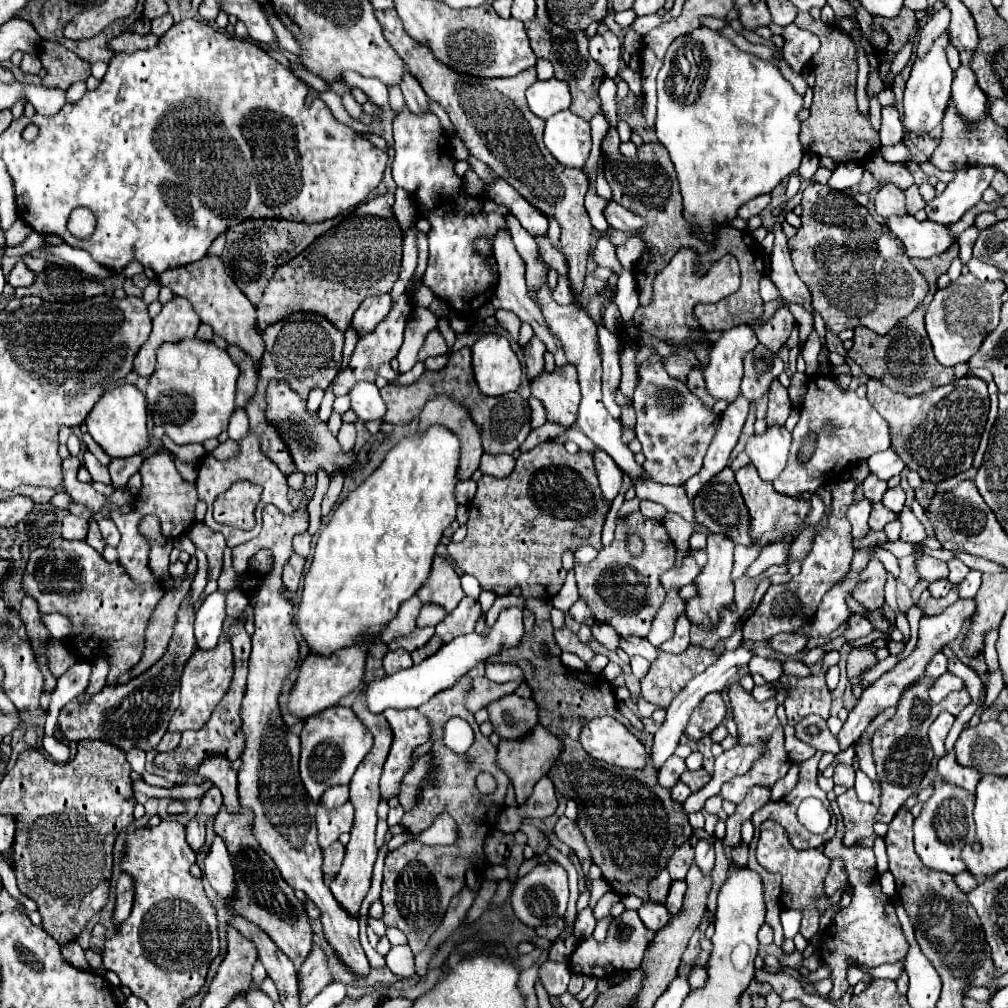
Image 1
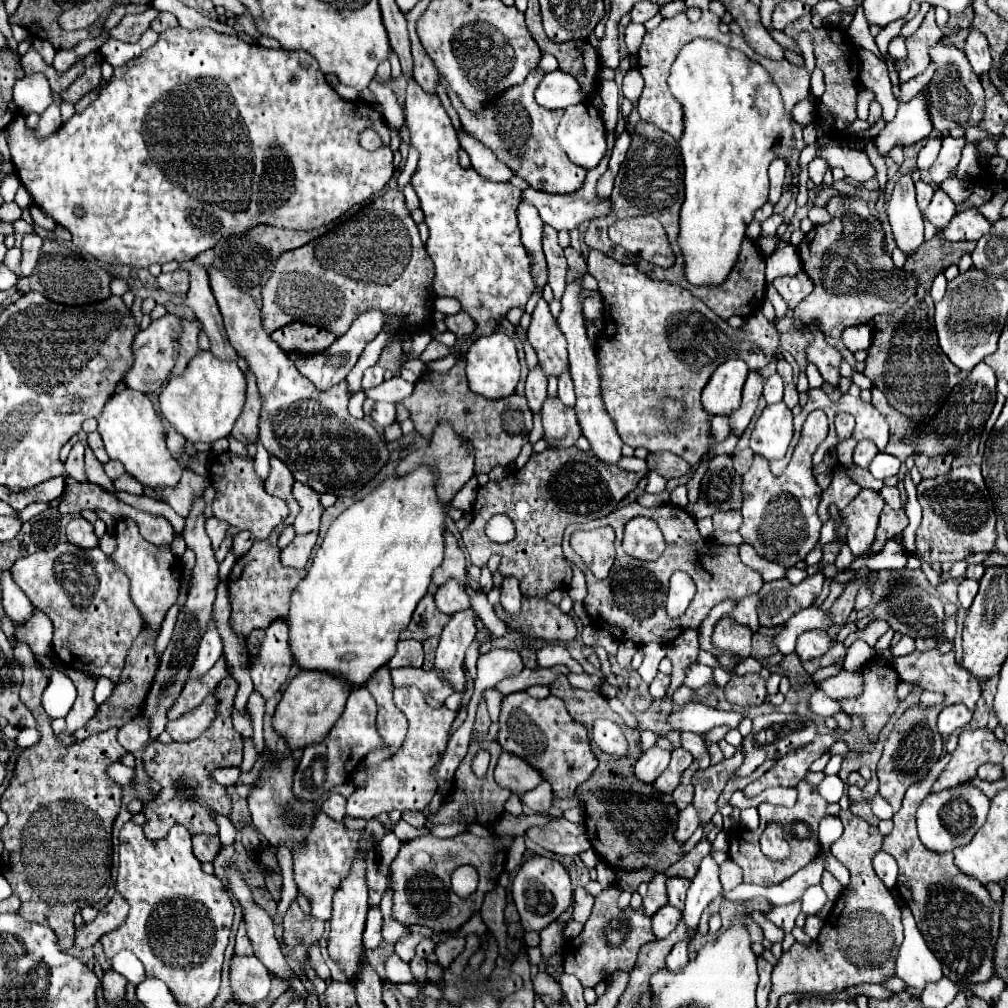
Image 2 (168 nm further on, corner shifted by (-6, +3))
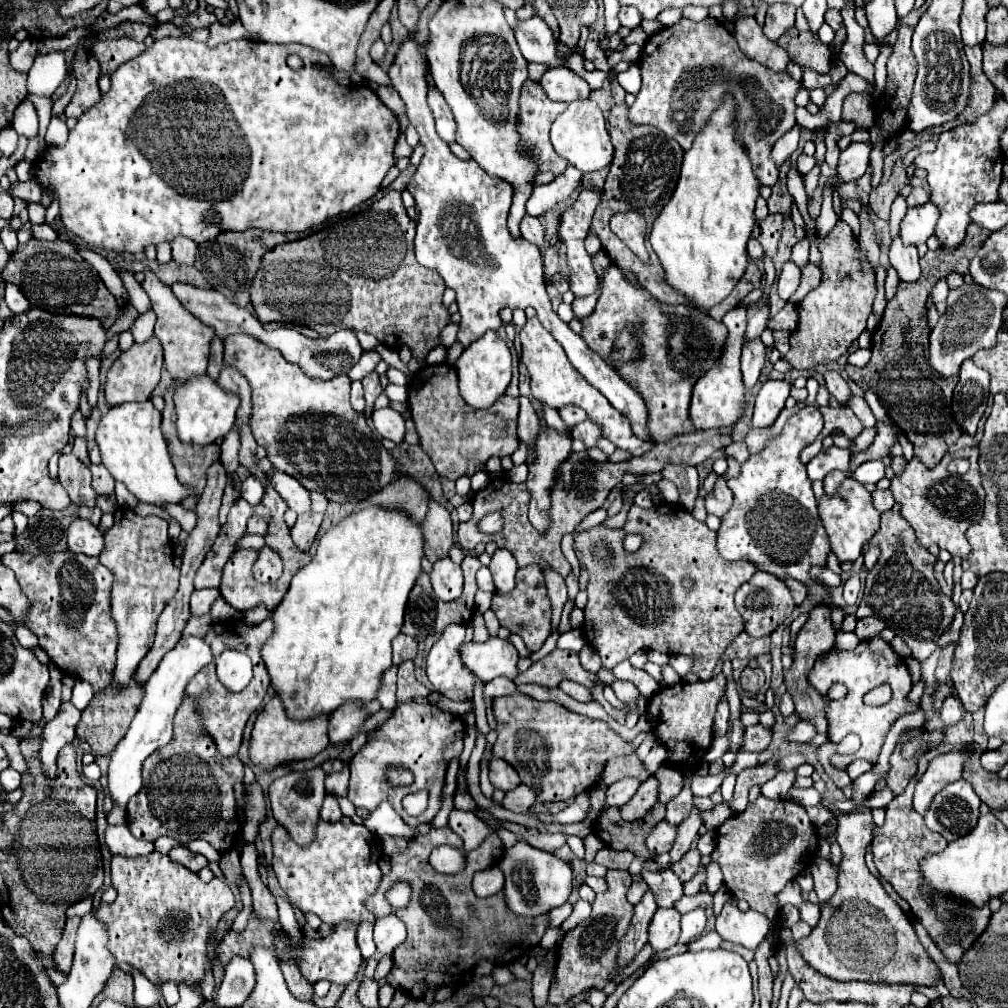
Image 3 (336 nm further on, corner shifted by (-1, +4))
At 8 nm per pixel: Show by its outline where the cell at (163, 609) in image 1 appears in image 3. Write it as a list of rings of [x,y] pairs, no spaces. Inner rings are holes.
[[[131,682],[129,688],[125,688],[121,692],[113,692],[111,688],[105,688],[103,692],[97,692],[93,696],[89,706],[81,714],[81,722],[77,726],[77,736],[81,740],[89,742],[95,758],[109,756],[113,752],[115,744],[119,744],[119,740],[125,736],[125,732],[141,704],[141,698],[143,698],[143,688],[139,688],[135,682]]]

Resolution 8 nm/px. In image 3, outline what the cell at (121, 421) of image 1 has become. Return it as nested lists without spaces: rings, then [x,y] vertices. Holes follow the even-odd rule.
[[[151,400],[145,402],[127,402],[121,406],[111,408],[99,422],[97,428],[97,446],[101,450],[103,466],[111,472],[111,476],[117,482],[123,482],[127,490],[139,500],[147,502],[159,508],[165,508],[167,504],[181,504],[187,496],[195,494],[195,488],[187,488],[185,484],[179,484],[175,476],[175,468],[171,464],[171,458],[167,456],[167,444],[161,434],[161,412],[151,404]]]

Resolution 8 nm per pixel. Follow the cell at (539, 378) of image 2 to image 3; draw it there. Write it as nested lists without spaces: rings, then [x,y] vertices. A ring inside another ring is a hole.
[[[521,396],[519,398],[519,420],[517,420],[517,436],[523,444],[529,444],[527,446],[527,460],[525,464],[531,464],[531,460],[535,460],[535,456],[531,456],[531,444],[535,442],[535,436],[539,436],[539,418],[531,406],[531,400]]]

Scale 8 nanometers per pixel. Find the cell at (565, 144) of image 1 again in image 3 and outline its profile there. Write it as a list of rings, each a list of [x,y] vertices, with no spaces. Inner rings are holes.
[[[575,100],[569,104],[569,108],[553,122],[551,128],[551,142],[559,156],[563,156],[569,164],[579,168],[583,174],[603,170],[613,162],[615,148],[611,144],[605,118],[601,114],[601,108],[593,100]]]

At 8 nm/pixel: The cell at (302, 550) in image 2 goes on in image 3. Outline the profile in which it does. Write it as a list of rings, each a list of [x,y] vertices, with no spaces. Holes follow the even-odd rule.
[[[307,512],[303,516],[297,518],[295,526],[291,528],[291,536],[293,536],[293,542],[303,550],[307,552],[317,536],[317,530],[321,526],[321,520],[323,520],[323,514],[315,514],[315,512]]]

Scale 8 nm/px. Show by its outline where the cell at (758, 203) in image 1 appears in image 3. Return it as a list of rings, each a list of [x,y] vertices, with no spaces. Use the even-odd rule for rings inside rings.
[[[795,124],[795,128],[793,128],[791,132],[787,132],[787,134],[785,134],[777,144],[775,144],[775,148],[773,148],[773,158],[777,160],[779,166],[783,164],[783,160],[785,160],[787,156],[791,156],[791,152],[797,150],[799,134],[801,134],[801,126]]]

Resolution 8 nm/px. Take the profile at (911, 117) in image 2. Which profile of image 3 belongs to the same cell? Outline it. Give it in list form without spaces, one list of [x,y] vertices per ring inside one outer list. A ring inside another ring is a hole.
[[[849,144],[849,148],[843,150],[839,156],[837,178],[841,182],[859,180],[869,166],[869,154],[871,154],[869,144]]]

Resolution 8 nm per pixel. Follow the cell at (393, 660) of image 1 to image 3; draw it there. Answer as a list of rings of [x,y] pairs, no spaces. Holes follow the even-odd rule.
[[[399,634],[393,640],[393,664],[401,664],[403,660],[413,660],[417,654],[417,640],[405,634]]]

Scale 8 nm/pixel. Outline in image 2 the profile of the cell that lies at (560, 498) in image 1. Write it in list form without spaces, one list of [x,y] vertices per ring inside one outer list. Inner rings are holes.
[[[548,447],[542,453],[532,453],[528,463],[520,471],[508,473],[502,481],[488,481],[488,485],[478,489],[478,497],[472,507],[474,521],[462,531],[462,541],[470,553],[470,561],[472,561],[472,565],[484,569],[492,555],[500,555],[500,559],[502,559],[500,567],[498,567],[500,575],[516,577],[520,581],[522,595],[526,595],[526,597],[544,597],[552,589],[568,589],[568,585],[572,581],[572,569],[562,559],[562,535],[564,535],[566,525],[588,523],[592,519],[600,519],[600,517],[612,513],[616,509],[616,505],[630,491],[636,489],[640,479],[642,479],[642,475],[628,473],[614,465],[606,465],[606,463],[598,461],[598,457],[594,457],[592,451],[584,451],[584,455],[582,455],[582,451],[576,447],[568,447],[568,449]],[[498,513],[508,515],[516,527],[516,537],[508,543],[494,543],[484,533],[484,527],[490,521],[490,517],[494,517]]]

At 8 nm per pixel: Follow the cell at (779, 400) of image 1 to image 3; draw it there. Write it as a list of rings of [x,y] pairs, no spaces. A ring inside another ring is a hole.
[[[839,220],[829,236],[819,242],[819,250],[823,254],[823,278],[819,288],[809,292],[799,304],[799,324],[797,330],[791,334],[791,350],[783,358],[797,370],[813,370],[817,366],[835,362],[841,354],[845,354],[865,330],[873,298],[877,294],[873,268],[859,252],[853,232],[843,220]]]

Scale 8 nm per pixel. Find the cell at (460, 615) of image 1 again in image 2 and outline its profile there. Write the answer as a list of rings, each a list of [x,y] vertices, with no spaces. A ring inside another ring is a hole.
[[[470,607],[466,611],[458,611],[452,615],[452,619],[446,623],[442,631],[440,645],[436,649],[434,665],[444,673],[444,679],[448,679],[456,691],[464,689],[462,661],[474,635],[476,635],[476,611]]]

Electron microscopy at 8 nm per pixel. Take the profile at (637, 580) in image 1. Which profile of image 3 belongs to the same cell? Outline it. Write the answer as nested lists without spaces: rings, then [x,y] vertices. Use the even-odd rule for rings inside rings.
[[[667,502],[655,504],[651,510],[645,510],[645,508],[639,508],[637,504],[633,504],[623,530],[609,530],[603,526],[595,526],[575,538],[575,548],[579,548],[579,550],[575,550],[577,558],[589,572],[589,586],[587,586],[589,604],[585,608],[583,634],[589,642],[589,646],[593,646],[597,650],[597,654],[601,656],[603,668],[613,670],[615,664],[627,660],[631,654],[635,654],[639,650],[645,650],[645,652],[657,650],[667,656],[677,654],[677,656],[695,658],[691,670],[701,680],[709,680],[713,676],[713,668],[725,654],[727,646],[743,632],[743,626],[745,626],[743,618],[739,616],[735,602],[733,602],[735,590],[757,572],[755,564],[747,562],[747,560],[729,562],[729,560],[721,558],[715,548],[715,544],[717,544],[715,538],[717,538],[715,532],[709,530],[705,522],[695,520],[679,504],[669,506]],[[627,532],[643,534],[645,542],[641,546],[641,552],[627,556],[627,552],[621,548],[621,538]],[[597,542],[609,544],[609,554],[611,554],[609,564],[607,562],[603,564],[597,558],[593,560],[593,556],[595,556],[593,550],[595,550]],[[683,578],[689,578],[693,582],[691,590],[683,588],[683,584],[681,584]]]

